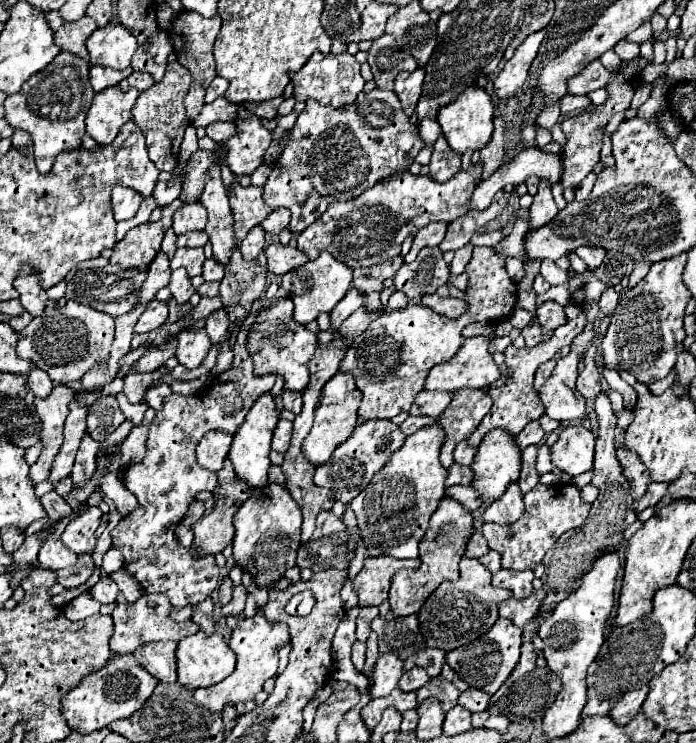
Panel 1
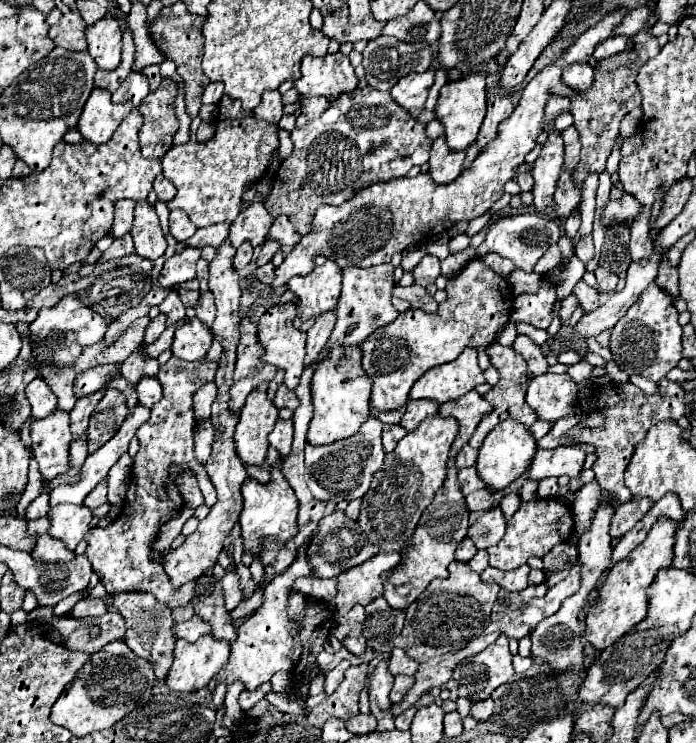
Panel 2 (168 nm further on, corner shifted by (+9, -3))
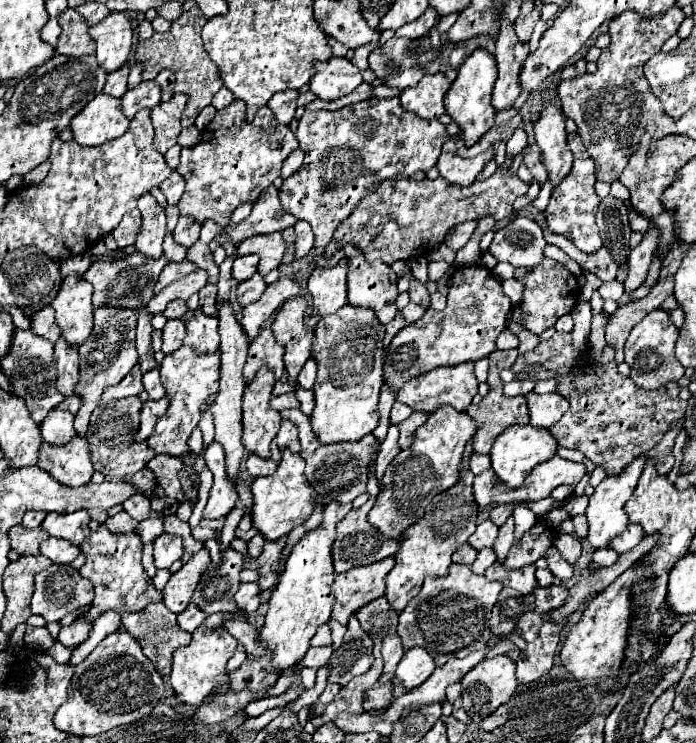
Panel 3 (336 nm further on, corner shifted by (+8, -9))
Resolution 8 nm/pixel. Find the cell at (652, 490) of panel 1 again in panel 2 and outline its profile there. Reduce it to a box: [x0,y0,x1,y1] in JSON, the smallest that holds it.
[610,499,652,539]

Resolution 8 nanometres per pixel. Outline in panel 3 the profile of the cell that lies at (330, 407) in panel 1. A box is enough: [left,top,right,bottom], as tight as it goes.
[311,305,385,443]

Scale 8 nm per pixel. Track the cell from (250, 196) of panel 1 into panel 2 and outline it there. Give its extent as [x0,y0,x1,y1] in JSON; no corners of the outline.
[230,203,274,247]

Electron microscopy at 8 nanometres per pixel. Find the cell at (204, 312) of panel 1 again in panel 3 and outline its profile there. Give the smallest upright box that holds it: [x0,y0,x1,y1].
[57,393,81,415]

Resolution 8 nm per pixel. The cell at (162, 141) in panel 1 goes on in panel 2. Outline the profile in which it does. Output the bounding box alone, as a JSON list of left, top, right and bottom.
[140,79,178,159]

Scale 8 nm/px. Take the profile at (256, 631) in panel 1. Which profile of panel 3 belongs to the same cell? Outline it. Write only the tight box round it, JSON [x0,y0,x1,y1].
[259,501,351,673]

